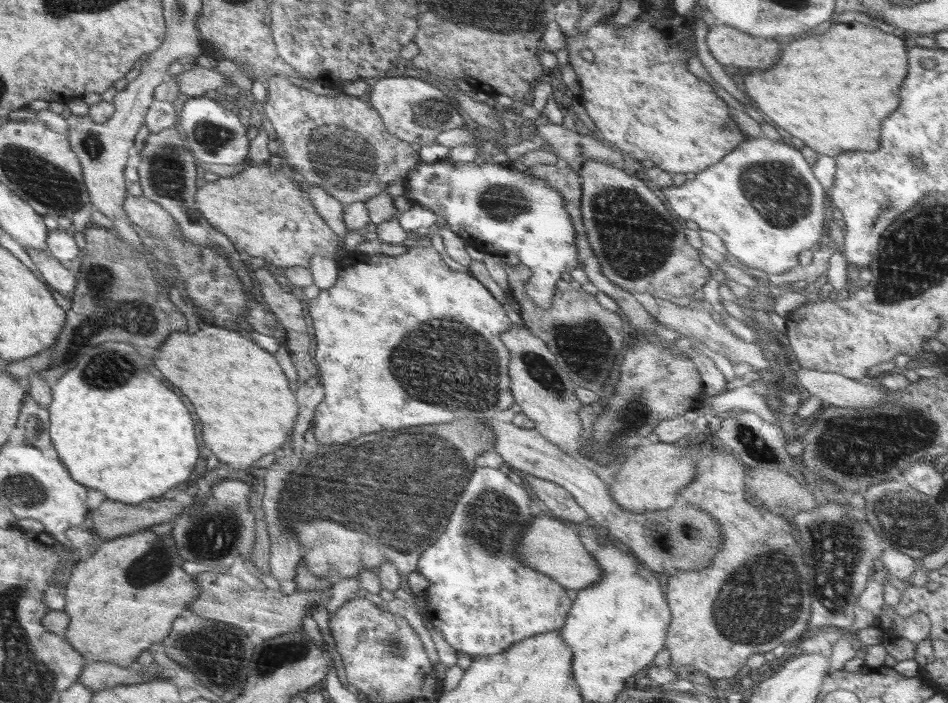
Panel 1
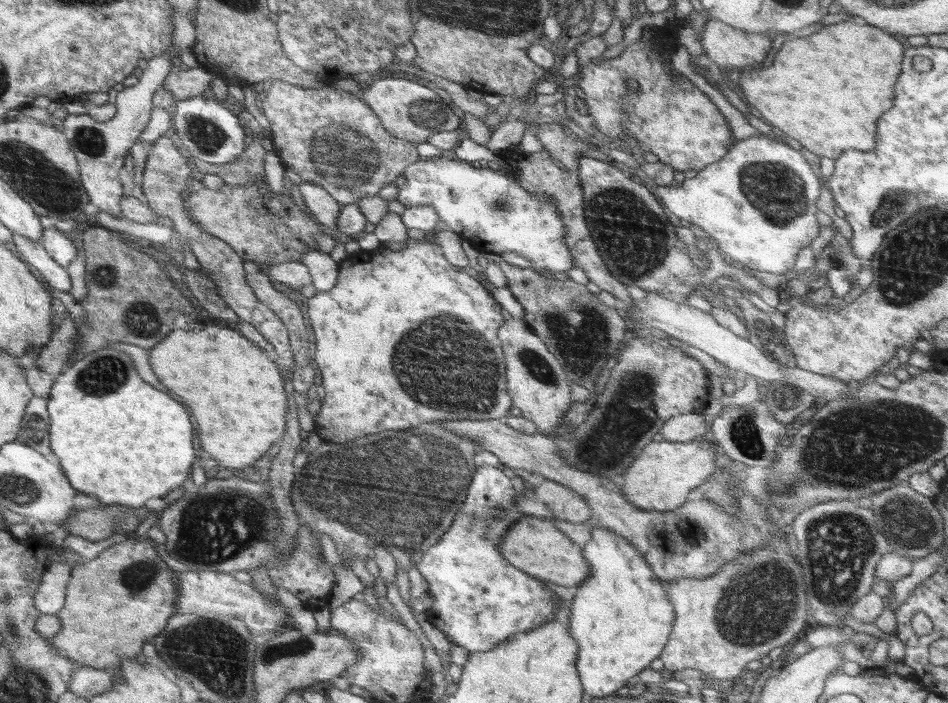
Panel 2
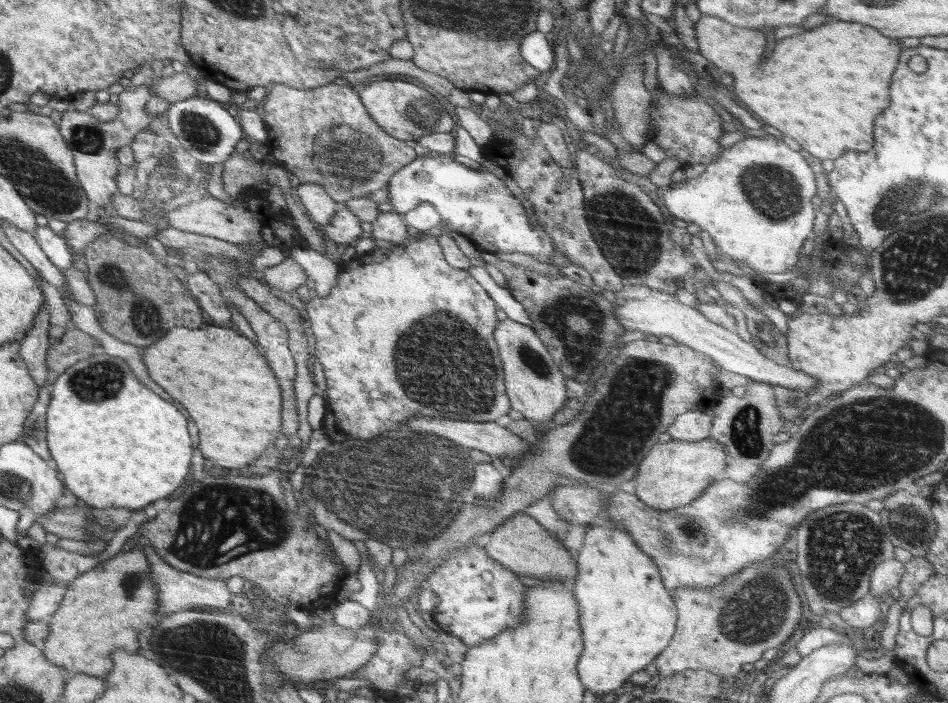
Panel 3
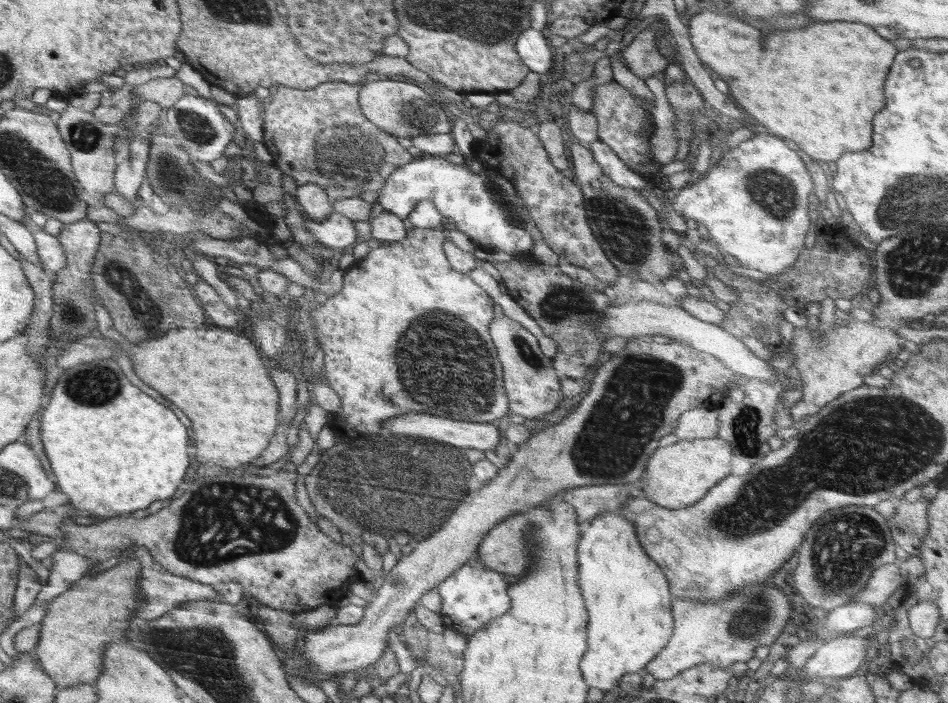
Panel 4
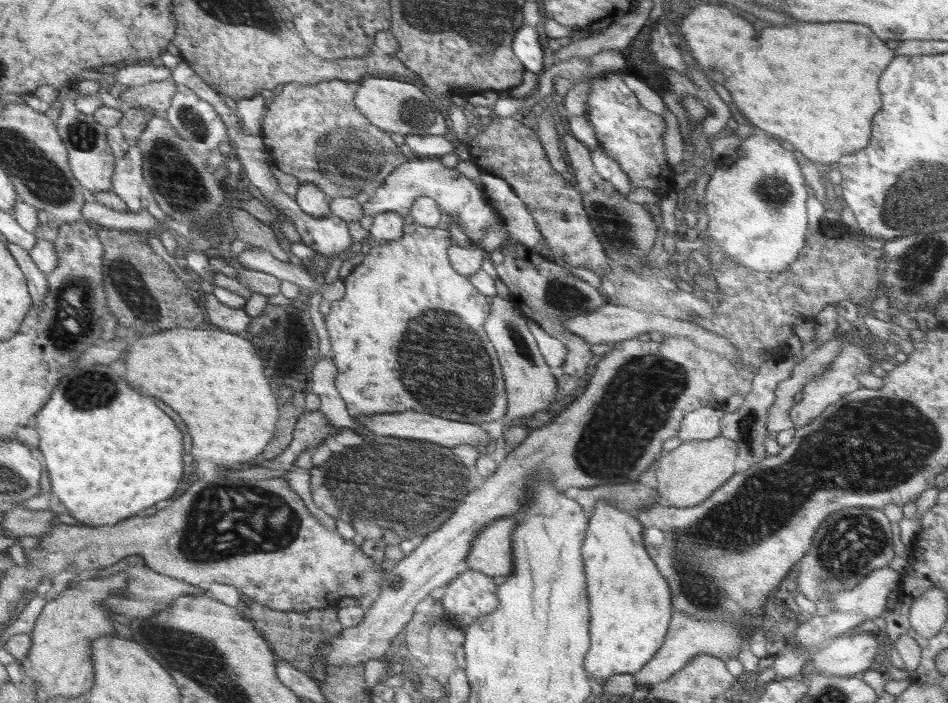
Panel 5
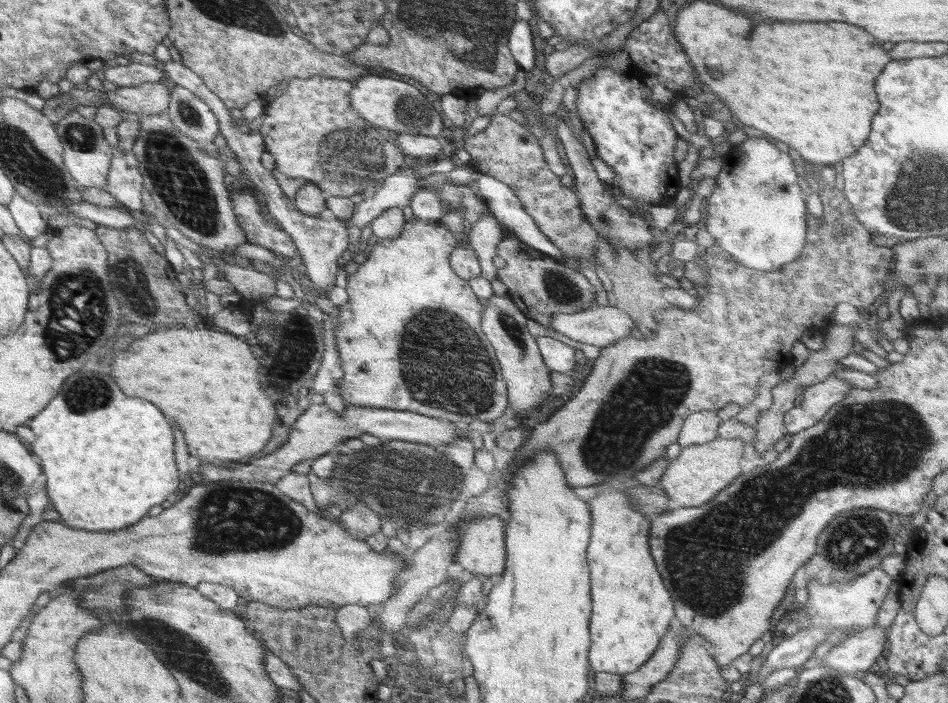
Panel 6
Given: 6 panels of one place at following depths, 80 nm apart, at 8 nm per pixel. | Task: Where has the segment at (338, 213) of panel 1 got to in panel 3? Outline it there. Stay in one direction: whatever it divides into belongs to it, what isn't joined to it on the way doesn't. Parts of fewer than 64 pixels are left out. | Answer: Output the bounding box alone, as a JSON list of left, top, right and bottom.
[297,183,338,226]

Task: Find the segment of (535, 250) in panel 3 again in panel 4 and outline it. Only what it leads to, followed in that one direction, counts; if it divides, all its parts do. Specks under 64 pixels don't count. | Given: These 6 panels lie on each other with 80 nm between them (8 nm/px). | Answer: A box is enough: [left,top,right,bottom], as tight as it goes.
[377,155,534,255]

